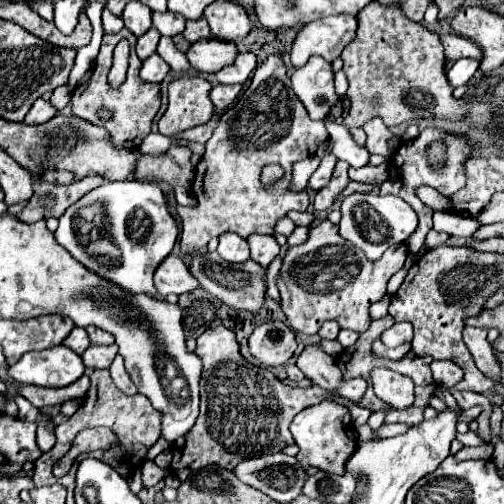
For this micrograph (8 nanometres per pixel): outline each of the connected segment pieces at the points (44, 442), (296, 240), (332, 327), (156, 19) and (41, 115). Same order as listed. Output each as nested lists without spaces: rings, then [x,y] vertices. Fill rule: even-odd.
[[[38,424],[38,448],[42,452],[46,452],[46,450],[50,450],[54,446],[54,442],[56,442],[54,432],[48,432],[42,424]]]
[[[296,226],[294,232],[287,238],[288,247],[304,243],[307,240],[308,232],[308,227]]]
[[[330,320],[330,322],[326,322],[326,324],[318,330],[318,336],[320,336],[320,338],[330,338],[330,340],[334,340],[334,338],[338,336],[338,332],[340,332],[338,322]]]
[[[154,12],[152,14],[152,26],[162,34],[162,36],[176,36],[184,30],[184,18],[172,12]]]
[[[38,98],[38,100],[32,104],[30,112],[26,114],[24,124],[28,124],[28,126],[36,126],[36,124],[48,122],[48,120],[50,120],[54,114],[56,114],[56,110],[50,106],[50,102],[48,102],[48,100]]]

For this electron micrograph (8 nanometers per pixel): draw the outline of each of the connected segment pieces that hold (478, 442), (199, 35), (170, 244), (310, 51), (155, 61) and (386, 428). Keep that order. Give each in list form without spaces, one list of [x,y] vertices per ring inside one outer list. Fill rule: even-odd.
[[[468,431],[465,434],[456,433],[456,439],[462,442],[465,446],[481,446],[486,442],[483,441],[477,432]]]
[[[200,18],[200,20],[188,20],[186,22],[186,30],[182,32],[184,38],[188,42],[196,42],[196,40],[202,40],[202,38],[210,38],[210,28],[206,26],[206,20]]]
[[[136,180],[106,182],[98,190],[92,190],[90,194],[82,196],[76,204],[72,204],[62,214],[62,218],[59,218],[58,230],[56,230],[58,244],[62,244],[86,268],[90,268],[92,272],[100,274],[102,278],[106,278],[110,282],[118,282],[118,286],[122,286],[124,290],[130,290],[132,294],[146,292],[150,296],[156,296],[156,290],[152,284],[152,274],[154,274],[158,262],[162,262],[162,258],[166,258],[172,252],[176,238],[178,238],[178,226],[168,212],[160,186],[150,184],[150,182],[136,182]],[[92,204],[100,204],[102,210],[106,212],[106,222],[102,222],[104,224],[102,234],[106,234],[106,238],[110,236],[110,240],[120,248],[118,264],[112,264],[112,266],[100,264],[94,256],[87,253],[86,246],[83,246],[82,242],[78,240],[78,234],[74,230],[74,218],[80,208],[92,206]]]
[[[352,14],[330,16],[306,24],[298,32],[290,50],[294,68],[306,64],[308,58],[314,54],[322,56],[328,62],[334,62],[336,58],[340,58],[344,46],[354,38],[356,28],[358,28],[358,20]]]
[[[152,54],[150,58],[146,58],[142,62],[140,78],[146,82],[162,82],[164,76],[168,74],[168,70],[170,70],[170,66],[158,54]]]
[[[382,424],[382,428],[374,434],[374,438],[388,438],[388,436],[398,436],[398,434],[406,434],[412,426],[408,424]]]

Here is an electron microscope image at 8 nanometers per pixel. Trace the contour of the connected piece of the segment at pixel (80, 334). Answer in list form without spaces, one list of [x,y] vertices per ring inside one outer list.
[[[74,328],[62,344],[68,346],[70,350],[74,350],[76,354],[82,354],[90,346],[90,340],[88,340],[88,334],[84,328]]]

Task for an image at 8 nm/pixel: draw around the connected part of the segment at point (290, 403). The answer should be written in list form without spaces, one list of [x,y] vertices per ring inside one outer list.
[[[224,326],[208,328],[196,340],[194,352],[204,362],[200,382],[200,416],[194,428],[170,446],[170,470],[180,482],[188,478],[190,470],[198,470],[208,464],[234,470],[246,458],[282,452],[284,446],[294,444],[288,430],[292,418],[308,404],[318,404],[330,398],[328,392],[316,384],[306,388],[282,384],[270,370],[250,364],[240,354],[234,332]]]

